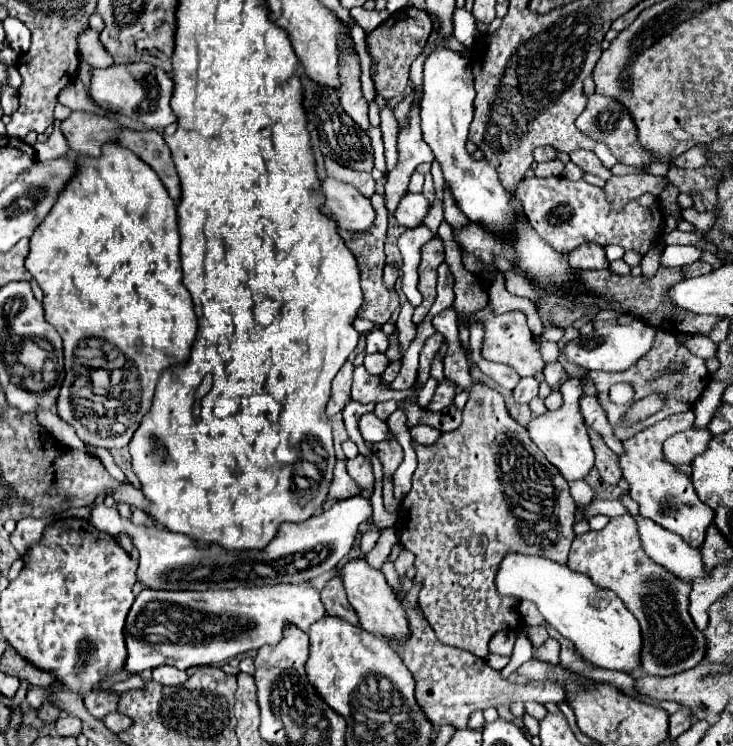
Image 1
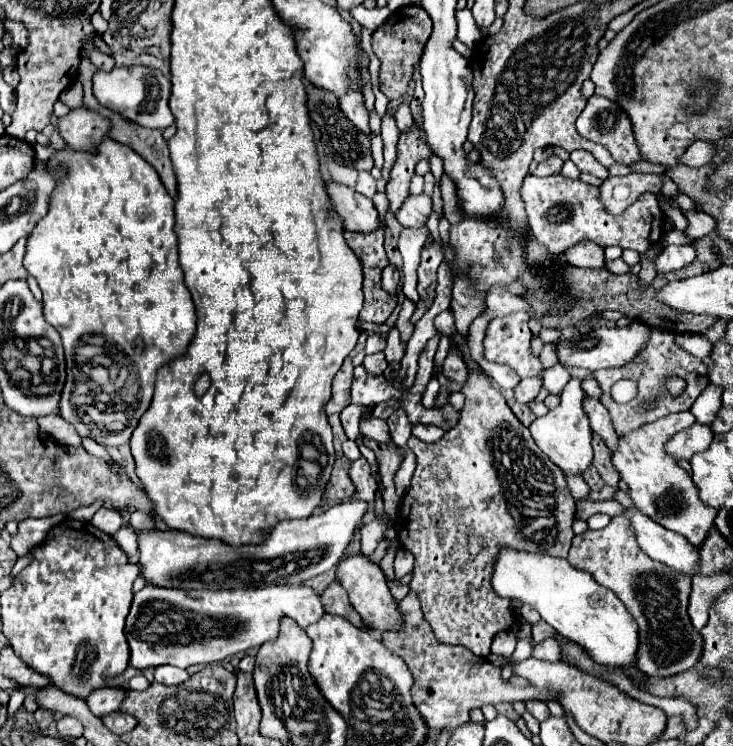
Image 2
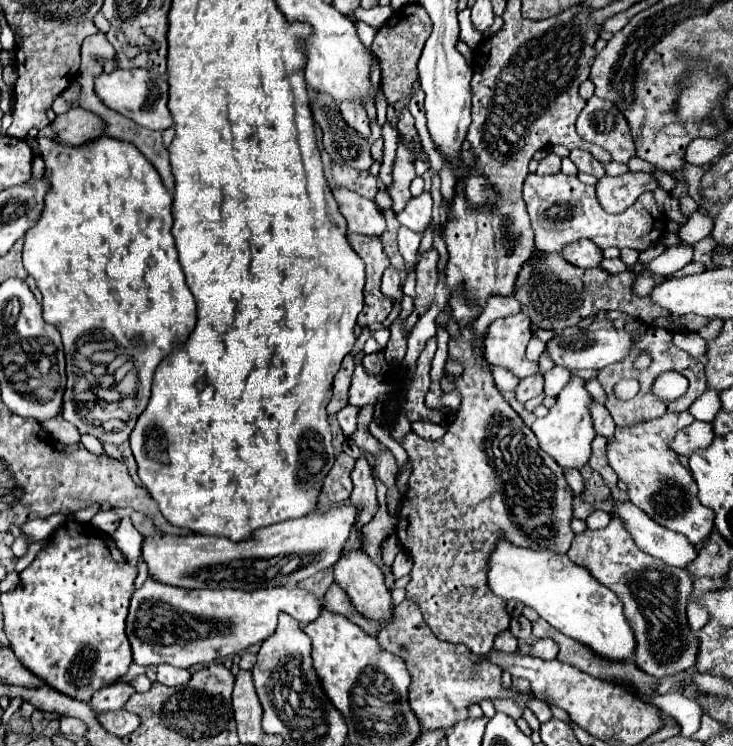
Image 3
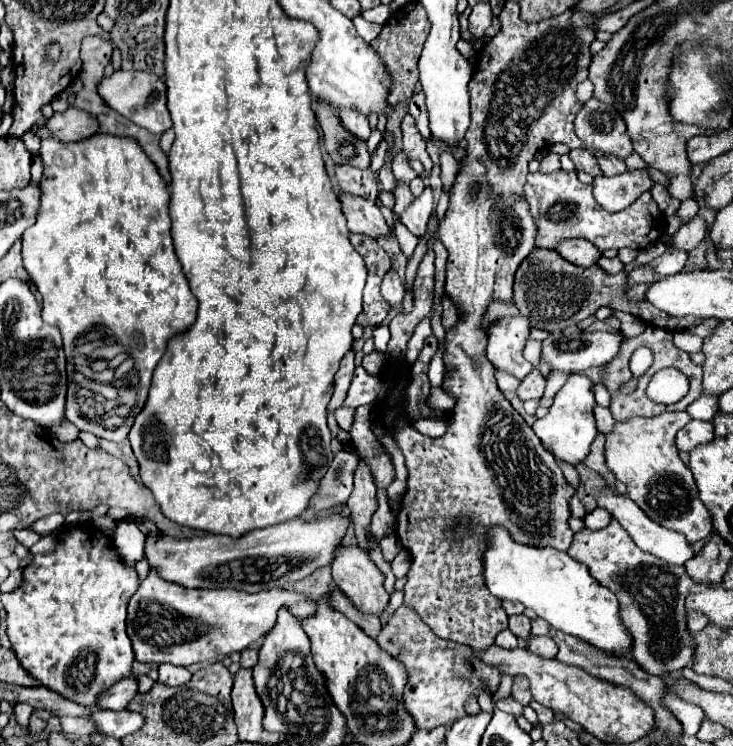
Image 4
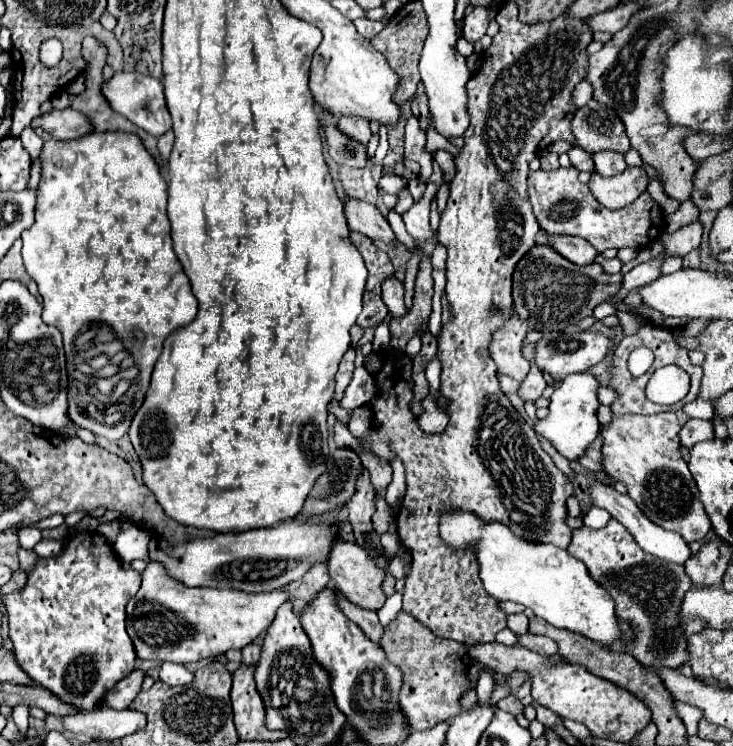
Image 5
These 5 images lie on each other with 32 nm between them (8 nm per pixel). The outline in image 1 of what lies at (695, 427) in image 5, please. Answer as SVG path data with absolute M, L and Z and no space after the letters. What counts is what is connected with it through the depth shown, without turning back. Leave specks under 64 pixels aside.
M690 428L686 432L678 432L664 442L664 456L672 466L690 464L698 454L702 454L710 442L712 434L708 430Z

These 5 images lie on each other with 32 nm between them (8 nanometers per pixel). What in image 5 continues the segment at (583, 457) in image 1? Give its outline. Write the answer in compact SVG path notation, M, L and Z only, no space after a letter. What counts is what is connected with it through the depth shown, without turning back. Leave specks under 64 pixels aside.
M588 372L578 376L566 376L562 386L552 396L548 416L534 424L536 434L546 438L556 448L556 452L560 452L566 460L582 458L590 442L594 442L594 438L600 434L600 426L596 420L596 408L600 406L596 390L598 390L598 380Z

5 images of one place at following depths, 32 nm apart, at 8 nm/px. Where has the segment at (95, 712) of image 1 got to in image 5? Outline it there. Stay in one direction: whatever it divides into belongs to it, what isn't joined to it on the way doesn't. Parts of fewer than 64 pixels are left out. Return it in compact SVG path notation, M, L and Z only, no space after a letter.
M134 670L132 674L128 674L124 680L120 680L120 684L116 684L112 688L112 692L108 692L108 696L104 696L102 706L114 708L114 710L124 710L130 706L130 702L136 698L136 694L140 692L142 686L142 678L146 674L142 670Z

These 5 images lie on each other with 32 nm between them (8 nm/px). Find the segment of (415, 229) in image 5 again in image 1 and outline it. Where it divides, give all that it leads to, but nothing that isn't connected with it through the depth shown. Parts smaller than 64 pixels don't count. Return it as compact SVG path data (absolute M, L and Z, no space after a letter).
M408 196L408 198L402 198L394 216L396 220L406 226L406 228L416 228L422 224L422 220L426 218L428 214L428 202L424 196Z

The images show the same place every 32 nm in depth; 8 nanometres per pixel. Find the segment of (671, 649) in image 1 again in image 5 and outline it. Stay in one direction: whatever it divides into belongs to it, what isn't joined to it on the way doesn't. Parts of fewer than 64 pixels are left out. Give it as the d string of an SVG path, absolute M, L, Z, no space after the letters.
M616 520L600 530L578 528L568 546L570 556L584 562L590 576L604 586L616 600L616 612L634 632L632 656L648 670L680 668L688 662L688 638L680 626L680 602L692 588L684 566L660 560L638 548L630 532Z

